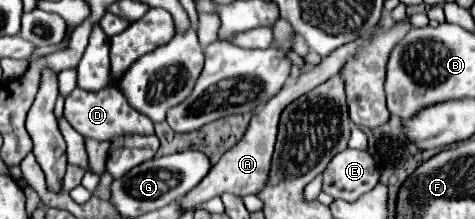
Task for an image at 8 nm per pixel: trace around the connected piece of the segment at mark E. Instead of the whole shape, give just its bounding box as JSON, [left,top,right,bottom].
[324,149,380,201]

